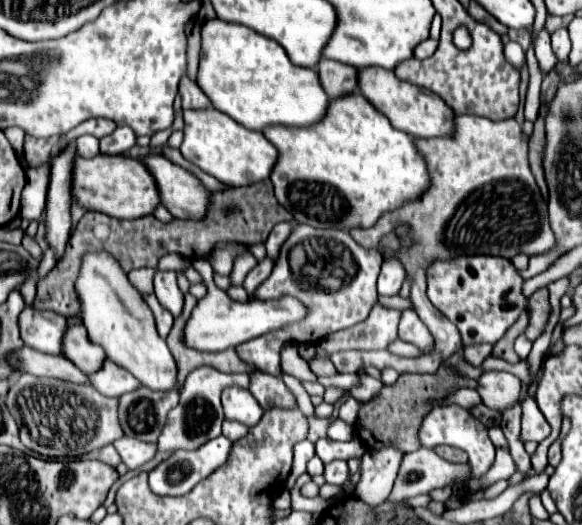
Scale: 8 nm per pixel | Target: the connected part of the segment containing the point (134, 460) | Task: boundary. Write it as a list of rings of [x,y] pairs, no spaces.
[[[122,437],[114,443],[118,449],[122,461],[128,465],[128,469],[138,469],[144,463],[148,463],[156,455],[156,443],[144,443],[134,437]]]

